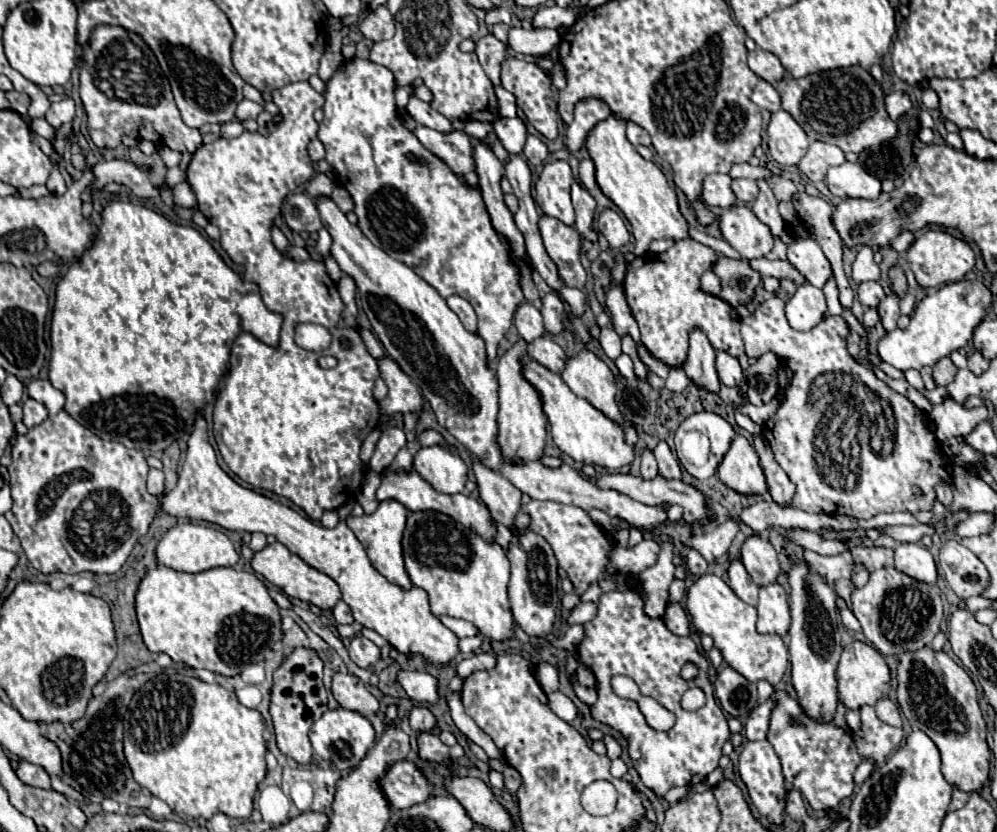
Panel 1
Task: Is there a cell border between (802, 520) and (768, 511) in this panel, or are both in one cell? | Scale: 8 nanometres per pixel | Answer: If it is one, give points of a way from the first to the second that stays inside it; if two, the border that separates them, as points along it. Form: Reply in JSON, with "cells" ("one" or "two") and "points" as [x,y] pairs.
{"cells":"one","points":[[785,519]]}

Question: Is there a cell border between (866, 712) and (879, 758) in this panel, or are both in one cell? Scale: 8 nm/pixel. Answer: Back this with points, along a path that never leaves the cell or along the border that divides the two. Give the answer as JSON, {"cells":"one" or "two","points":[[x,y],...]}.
{"cells":"one","points":[[880,744]]}

